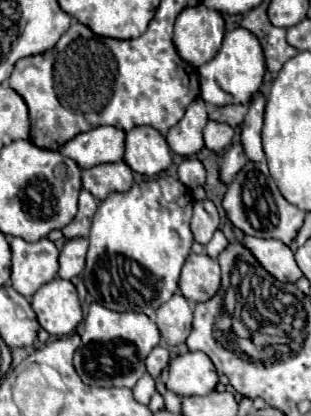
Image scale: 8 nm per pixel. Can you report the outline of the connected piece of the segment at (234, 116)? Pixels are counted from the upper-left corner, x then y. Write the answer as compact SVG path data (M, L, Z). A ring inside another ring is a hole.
M225 105L225 107L215 107L211 109L209 117L211 119L221 119L223 123L229 123L231 127L237 127L243 123L243 117L245 117L245 111L247 111L247 105Z

